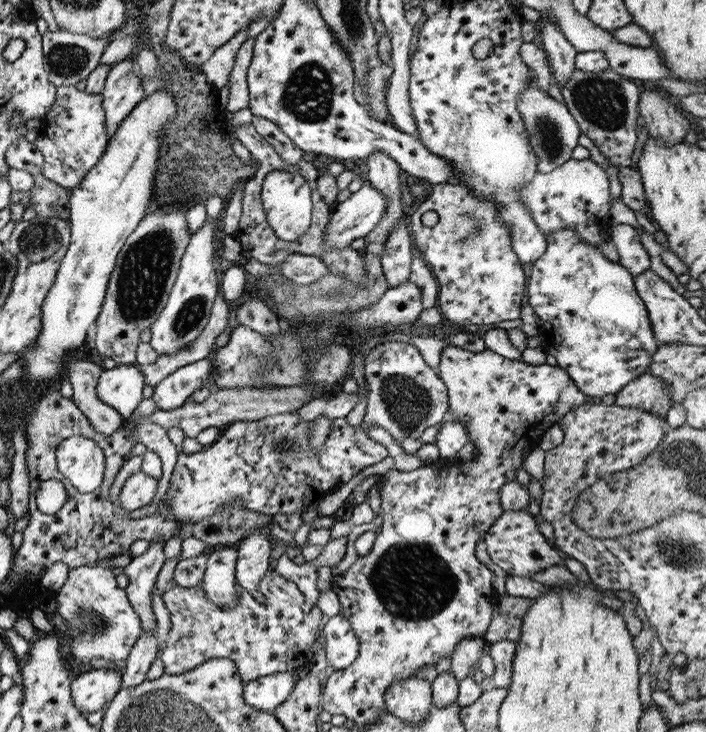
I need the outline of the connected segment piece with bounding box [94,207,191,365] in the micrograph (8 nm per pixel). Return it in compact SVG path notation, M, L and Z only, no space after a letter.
M180 207L149 209L126 239L112 270L96 319L94 350L112 359L116 365L135 365L140 332L150 328L158 318L172 292L181 258L191 239L186 210Z

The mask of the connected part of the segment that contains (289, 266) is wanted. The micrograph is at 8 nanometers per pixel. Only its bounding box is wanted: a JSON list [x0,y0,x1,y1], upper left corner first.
[280,252,329,286]

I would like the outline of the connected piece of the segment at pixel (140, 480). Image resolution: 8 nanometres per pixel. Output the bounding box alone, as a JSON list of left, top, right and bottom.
[118,471,159,512]

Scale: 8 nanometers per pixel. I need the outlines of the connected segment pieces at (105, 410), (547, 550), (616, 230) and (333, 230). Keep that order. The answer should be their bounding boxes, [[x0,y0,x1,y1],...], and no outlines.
[[66,356,124,436],[484,508,565,579],[611,224,650,278],[325,182,389,249]]

